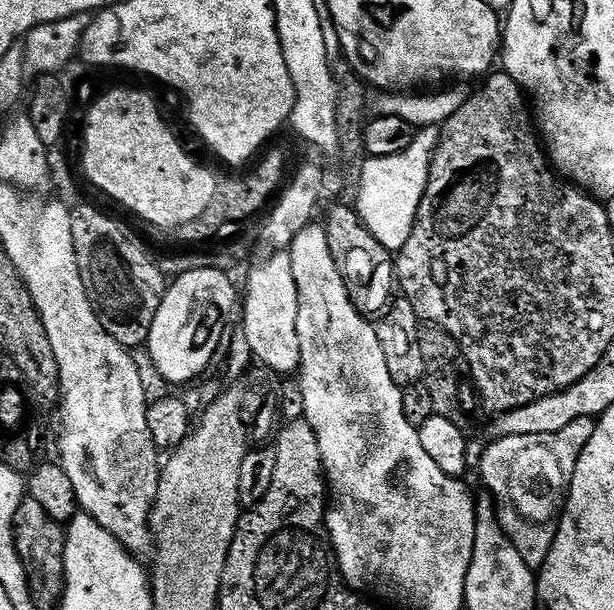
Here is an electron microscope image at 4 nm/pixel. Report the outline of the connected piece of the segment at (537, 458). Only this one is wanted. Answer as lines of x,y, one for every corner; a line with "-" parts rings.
583,418
566,424
566,428
562,428
562,432
550,432
542,436
506,436
489,441
484,447
484,455
481,458
478,473
484,477
484,482
488,485
485,486
487,493
495,498
499,513
503,515
500,518
502,532
506,532
510,544
514,544
514,548
518,548
518,556
522,556
522,560
526,560
526,564
534,572
539,571
540,567
544,565
546,556
550,556
550,548
554,544
558,525
557,519
564,508
568,485
572,483
574,468
590,440
590,436
594,436
596,424
597,419
595,418

